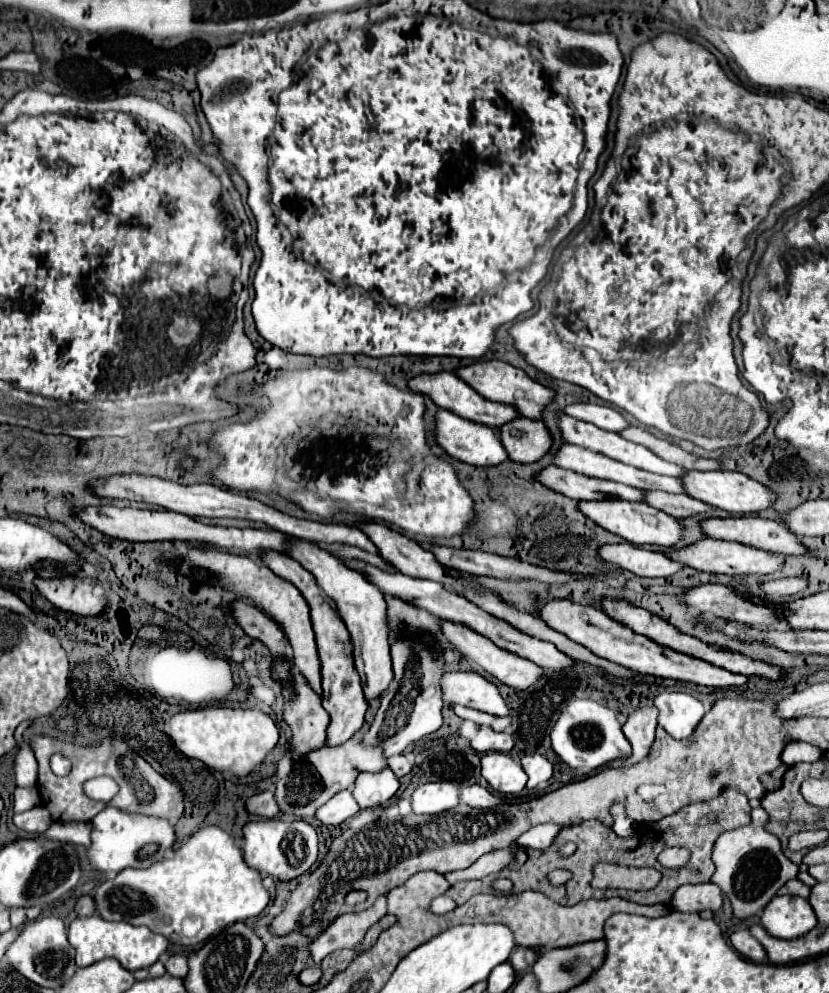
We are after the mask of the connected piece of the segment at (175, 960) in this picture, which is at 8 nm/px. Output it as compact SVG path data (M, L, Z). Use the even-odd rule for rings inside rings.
M171 955L167 961L165 961L165 967L167 967L167 973L175 975L175 977L185 977L189 967L187 967L187 957L183 955Z

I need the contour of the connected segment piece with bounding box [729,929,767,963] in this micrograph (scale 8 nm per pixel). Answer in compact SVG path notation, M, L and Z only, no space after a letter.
M741 929L741 931L735 931L731 937L731 943L733 947L747 959L755 961L755 963L763 963L767 959L767 953L763 949L763 945L747 931L747 929Z

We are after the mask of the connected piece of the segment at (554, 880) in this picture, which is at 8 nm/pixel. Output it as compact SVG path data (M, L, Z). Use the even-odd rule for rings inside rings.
M555 869L547 875L547 879L549 879L551 885L563 885L571 879L571 871L569 869Z

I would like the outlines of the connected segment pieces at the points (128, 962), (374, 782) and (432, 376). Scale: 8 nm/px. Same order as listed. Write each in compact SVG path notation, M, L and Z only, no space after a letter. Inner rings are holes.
M93 915L87 919L77 917L69 927L69 943L77 951L77 967L87 967L105 957L113 957L127 971L137 971L153 965L167 949L167 939L163 935L149 931L145 925L135 927L129 923L111 923L111 921L99 919L99 915Z
M383 769L379 773L363 773L355 781L353 797L361 809L377 807L389 801L399 789L399 779L391 769Z
M441 371L441 373L421 373L421 375L413 377L413 379L409 379L409 389L415 391L415 393L431 397L431 401L437 407L441 407L441 409L453 411L453 413L461 415L463 419L469 419L469 421L475 421L475 423L483 423L483 425L487 425L491 429L497 429L503 423L507 423L507 421L517 417L515 407L503 405L503 403L491 403L491 401L483 399L477 391L473 391L467 383L463 383L455 373L447 373L447 371Z

